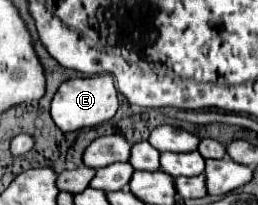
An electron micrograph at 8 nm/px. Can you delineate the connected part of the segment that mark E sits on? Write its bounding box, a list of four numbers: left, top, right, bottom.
[51,74,119,132]

